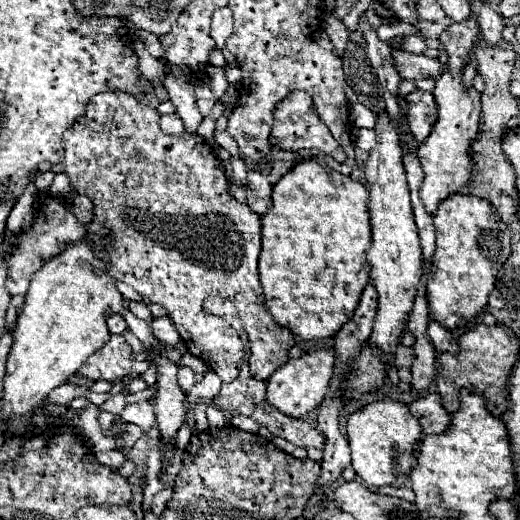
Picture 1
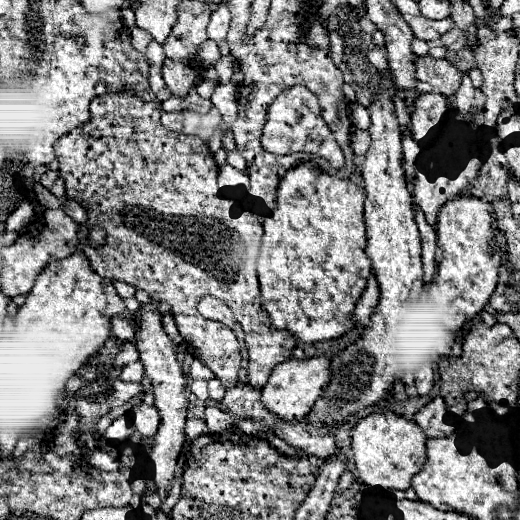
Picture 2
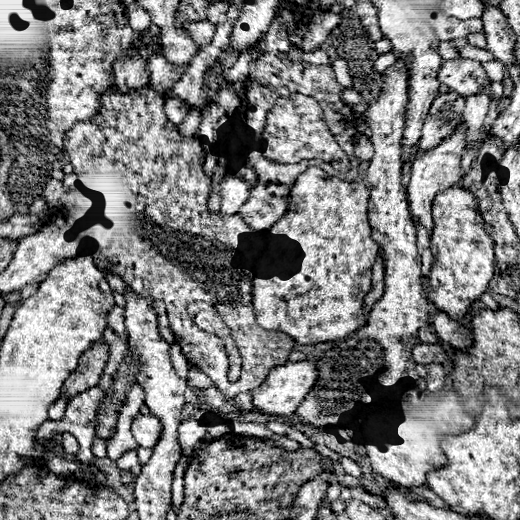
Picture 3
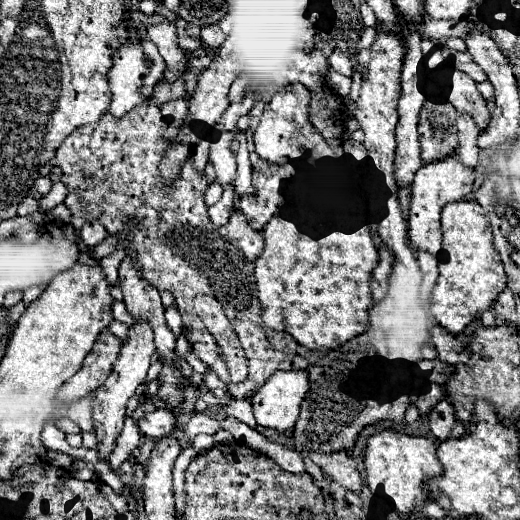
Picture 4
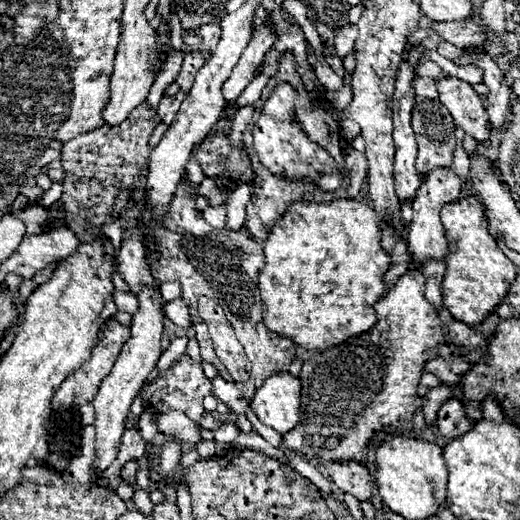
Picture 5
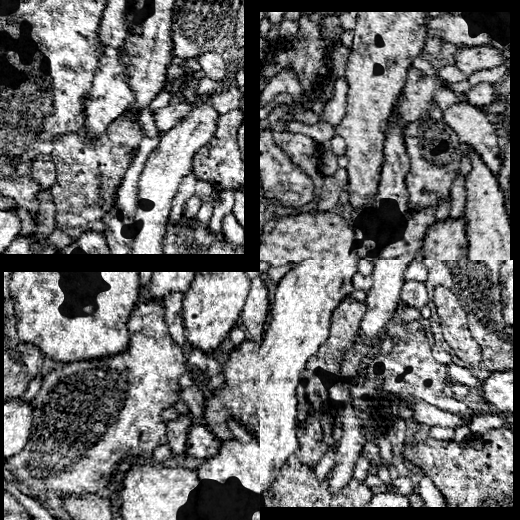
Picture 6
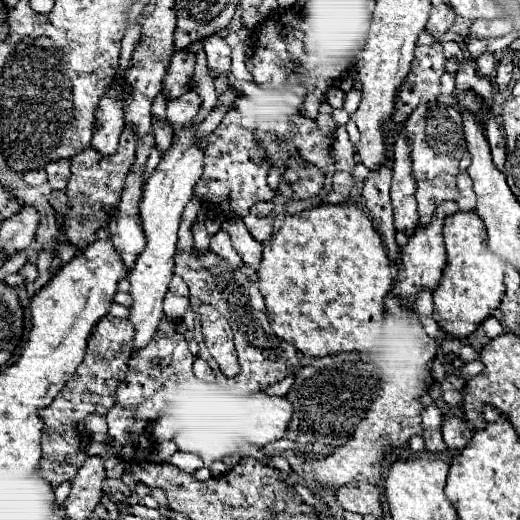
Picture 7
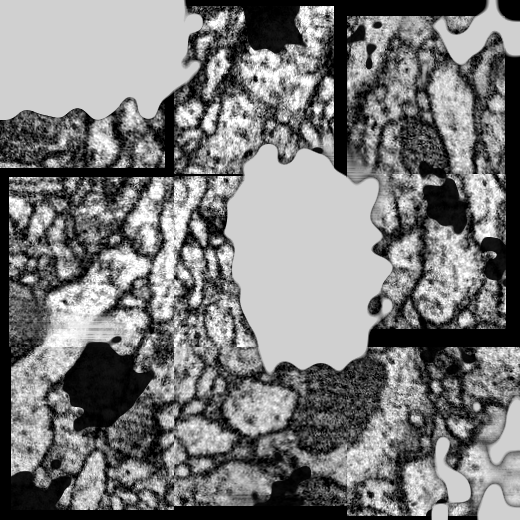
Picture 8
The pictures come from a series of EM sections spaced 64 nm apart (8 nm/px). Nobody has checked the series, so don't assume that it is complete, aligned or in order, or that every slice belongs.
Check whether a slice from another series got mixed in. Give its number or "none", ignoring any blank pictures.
none

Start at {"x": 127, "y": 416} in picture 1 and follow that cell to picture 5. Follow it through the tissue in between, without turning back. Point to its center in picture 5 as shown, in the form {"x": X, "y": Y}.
{"x": 177, "y": 425}

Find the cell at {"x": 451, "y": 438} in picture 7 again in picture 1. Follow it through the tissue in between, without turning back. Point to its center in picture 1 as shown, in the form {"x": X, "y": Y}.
{"x": 429, "y": 410}

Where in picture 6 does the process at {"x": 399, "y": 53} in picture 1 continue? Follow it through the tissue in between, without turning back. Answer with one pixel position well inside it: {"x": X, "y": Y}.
{"x": 468, "y": 120}

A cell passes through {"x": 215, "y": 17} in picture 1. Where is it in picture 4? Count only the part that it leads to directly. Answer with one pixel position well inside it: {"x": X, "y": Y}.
{"x": 212, "y": 37}

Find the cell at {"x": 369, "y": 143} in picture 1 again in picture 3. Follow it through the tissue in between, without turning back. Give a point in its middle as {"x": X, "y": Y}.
{"x": 364, "y": 153}

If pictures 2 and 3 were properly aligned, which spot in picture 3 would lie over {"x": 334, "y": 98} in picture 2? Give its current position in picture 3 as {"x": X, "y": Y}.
{"x": 340, "y": 109}

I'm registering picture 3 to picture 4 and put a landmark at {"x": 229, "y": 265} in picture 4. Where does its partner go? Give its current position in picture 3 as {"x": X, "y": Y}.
{"x": 225, "y": 274}

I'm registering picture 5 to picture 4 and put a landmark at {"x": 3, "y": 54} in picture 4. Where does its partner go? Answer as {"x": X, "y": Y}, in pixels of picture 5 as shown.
{"x": 12, "y": 67}

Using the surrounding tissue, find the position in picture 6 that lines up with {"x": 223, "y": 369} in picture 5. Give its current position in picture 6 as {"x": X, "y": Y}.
{"x": 454, "y": 354}

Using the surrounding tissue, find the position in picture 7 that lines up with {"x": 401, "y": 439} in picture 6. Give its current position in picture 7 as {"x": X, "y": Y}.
{"x": 150, "y": 462}

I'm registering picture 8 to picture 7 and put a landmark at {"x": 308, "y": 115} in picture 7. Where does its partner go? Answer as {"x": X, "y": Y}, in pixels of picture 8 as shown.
{"x": 292, "y": 118}

